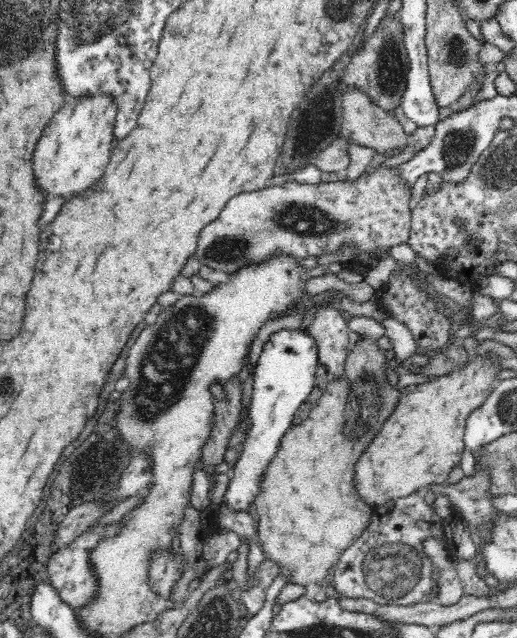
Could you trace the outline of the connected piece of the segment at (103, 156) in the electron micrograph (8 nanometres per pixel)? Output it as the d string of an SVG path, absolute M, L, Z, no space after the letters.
M94 96L84 97L82 100L67 100L64 105L47 122L46 128L32 153L33 185L44 203L52 198L60 198L62 201L76 198L84 191L90 189L102 175L110 159L111 143L114 139L115 105L111 103L111 97Z

